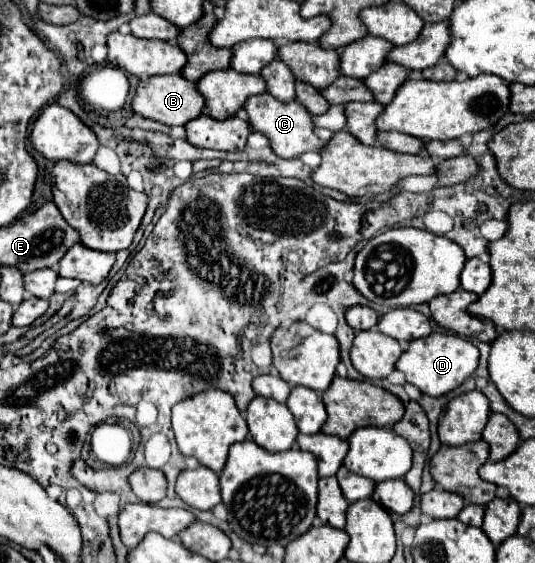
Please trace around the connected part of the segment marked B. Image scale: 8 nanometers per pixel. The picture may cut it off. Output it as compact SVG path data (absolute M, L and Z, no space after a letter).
M155 75L155 77L141 77L135 89L135 97L131 101L131 109L137 115L159 121L163 125L185 125L187 121L203 113L205 103L197 91L197 85L183 79L181 75Z

